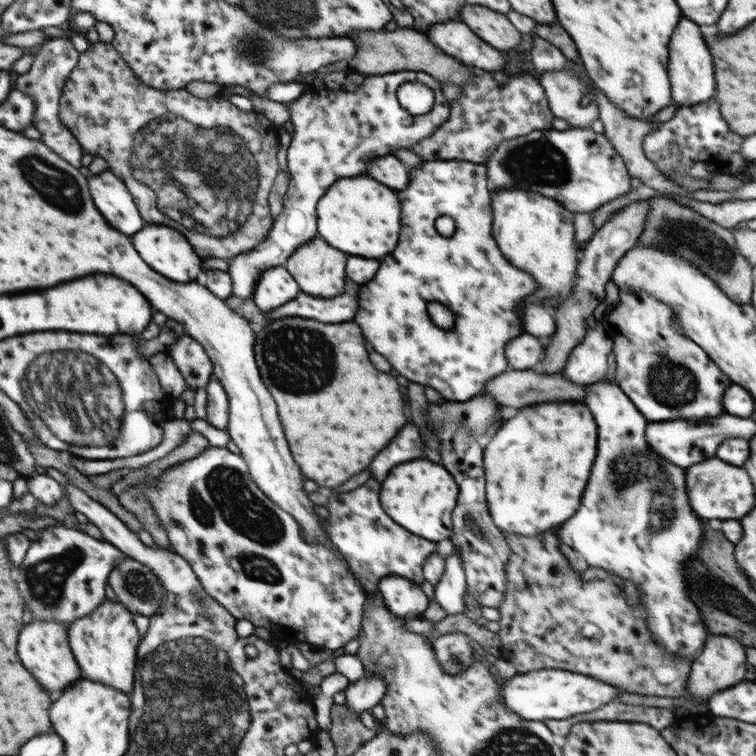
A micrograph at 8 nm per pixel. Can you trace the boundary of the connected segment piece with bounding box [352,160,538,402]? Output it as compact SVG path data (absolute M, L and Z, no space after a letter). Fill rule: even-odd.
M434 160L434 161L423 161L424 164L420 164L418 168L414 168L410 174L410 184L406 190L398 192L400 196L400 204L402 204L402 232L400 232L400 242L396 246L396 250L392 254L388 254L386 258L380 260L380 266L378 267L378 272L376 276L365 282L363 285L360 285L358 290L358 309L356 309L356 315L354 315L353 322L356 322L364 334L366 342L372 343L372 346L376 352L380 352L382 356L388 358L388 362L398 370L398 372L404 372L402 376L406 376L410 382L417 382L418 384L426 384L437 390L442 394L442 396L448 401L460 401L464 402L470 400L473 396L482 395L482 392L486 390L486 384L490 380L494 379L496 376L503 374L510 367L508 365L508 360L504 358L504 344L510 340L520 335L520 332L524 332L524 320L519 316L517 309L521 301L528 294L536 292L538 289L538 284L536 280L512 266L504 254L500 252L498 248L498 243L494 241L492 237L492 223L493 223L493 214L492 214L492 197L491 191L488 190L487 176L486 176L486 166L482 164L473 164L464 160ZM439 216L450 216L454 219L456 231L454 234L445 238L441 236L436 228L434 227L434 222ZM429 302L440 302L452 309L454 315L456 315L456 324L452 330L442 330L438 328L427 312L427 306Z

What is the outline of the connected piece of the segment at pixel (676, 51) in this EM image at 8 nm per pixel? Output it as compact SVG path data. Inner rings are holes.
M682 17L676 26L676 32L670 40L670 58L668 74L672 103L678 108L689 108L699 102L708 100L714 94L714 72L712 72L712 56L700 32L700 25L689 18Z

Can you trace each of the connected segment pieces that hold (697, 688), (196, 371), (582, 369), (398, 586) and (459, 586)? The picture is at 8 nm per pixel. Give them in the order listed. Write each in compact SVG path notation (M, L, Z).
M709 635L704 649L692 660L691 672L688 678L688 693L690 698L701 702L710 700L710 695L722 691L740 681L750 668L746 661L746 647L736 638L728 635Z
M184 334L170 344L170 356L186 380L187 388L206 388L213 375L213 364L202 345Z
M601 324L586 332L578 346L570 351L562 374L572 383L589 385L604 380L608 372L608 354L614 342Z
M400 576L380 580L379 592L384 597L385 608L402 619L422 616L430 602L419 585Z
M453 550L452 554L445 557L444 575L438 584L435 585L433 600L446 611L447 616L455 616L464 613L464 595L467 592L466 572L462 566L462 560L457 556L458 550Z

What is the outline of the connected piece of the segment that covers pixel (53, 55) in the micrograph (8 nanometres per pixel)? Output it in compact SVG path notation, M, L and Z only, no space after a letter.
M64 37L47 38L40 50L33 52L33 63L30 70L18 75L15 84L16 89L28 92L29 96L35 100L37 112L34 127L40 131L41 141L48 148L56 148L56 152L60 152L60 156L64 156L64 160L68 160L68 164L76 164L76 168L82 166L81 160L86 153L70 130L63 126L63 122L59 119L59 99L60 93L64 90L64 83L68 80L68 74L76 68L78 56L81 54L74 50L70 39Z

